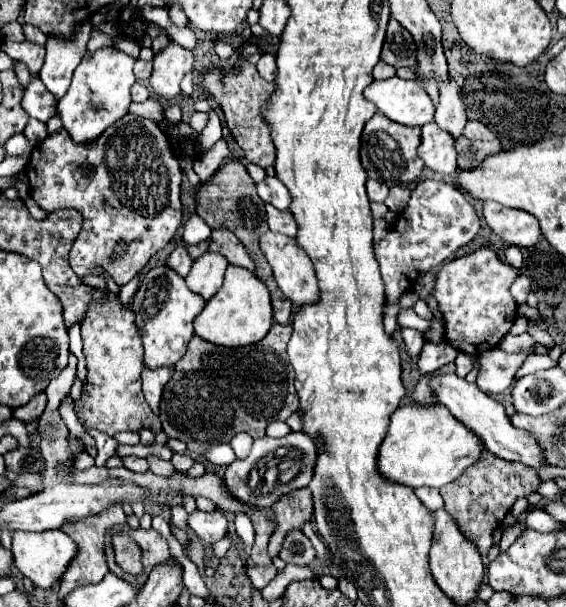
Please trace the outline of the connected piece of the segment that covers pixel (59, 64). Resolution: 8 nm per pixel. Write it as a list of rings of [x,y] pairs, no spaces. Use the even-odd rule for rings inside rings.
[[[90,22],[80,28],[80,36],[72,40],[72,44],[64,44],[64,40],[48,40],[46,42],[46,62],[40,70],[40,80],[46,84],[46,88],[56,96],[64,96],[68,90],[72,72],[76,64],[80,64],[84,52],[86,52],[86,42],[90,38]]]

